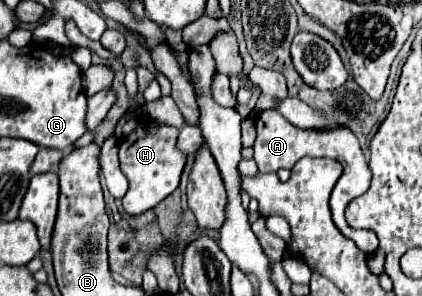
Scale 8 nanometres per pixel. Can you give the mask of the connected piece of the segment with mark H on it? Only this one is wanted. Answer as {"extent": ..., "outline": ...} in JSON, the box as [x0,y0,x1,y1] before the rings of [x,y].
{"extent":[119,118,185,214],"outline":[[[145,118],[137,120],[135,130],[119,140],[119,166],[129,180],[129,190],[123,196],[123,208],[127,214],[141,214],[145,210],[151,210],[179,186],[179,178],[185,166],[185,154],[175,146],[177,132],[179,130],[173,126]]]}

